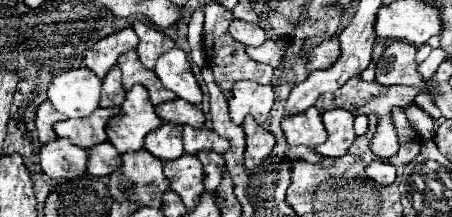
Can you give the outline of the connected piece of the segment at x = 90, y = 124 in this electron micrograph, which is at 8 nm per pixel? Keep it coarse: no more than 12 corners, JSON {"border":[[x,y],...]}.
{"border":[[98,108],[54,126],[60,138],[80,148],[106,142],[106,124],[116,108]]}

